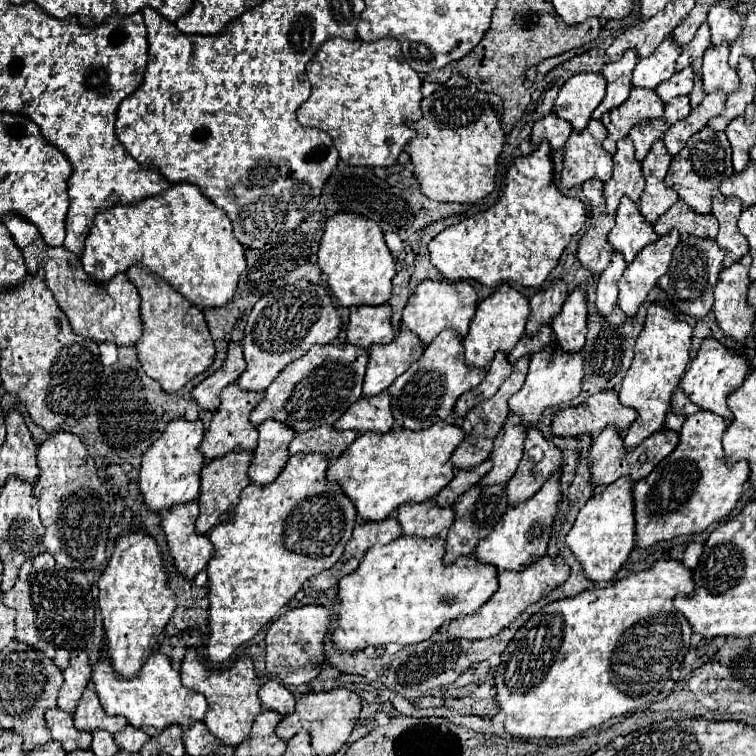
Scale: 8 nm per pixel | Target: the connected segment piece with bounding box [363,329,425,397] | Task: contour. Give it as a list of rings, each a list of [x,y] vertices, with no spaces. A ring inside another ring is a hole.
[[[401,329],[401,333],[387,345],[375,345],[369,349],[369,365],[363,383],[363,395],[377,395],[409,369],[421,353],[423,345],[415,339],[413,331]]]

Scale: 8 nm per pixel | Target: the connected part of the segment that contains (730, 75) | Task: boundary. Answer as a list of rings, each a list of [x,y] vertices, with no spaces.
[[[721,43],[719,47],[709,47],[703,55],[703,87],[705,93],[725,91],[727,95],[739,87],[739,75],[727,63],[729,45]]]

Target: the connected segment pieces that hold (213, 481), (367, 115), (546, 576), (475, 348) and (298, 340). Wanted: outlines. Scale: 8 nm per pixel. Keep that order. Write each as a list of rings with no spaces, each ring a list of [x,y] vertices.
[[[237,451],[237,453],[229,453],[217,459],[209,459],[203,465],[201,471],[201,495],[199,495],[199,507],[201,507],[201,515],[197,519],[197,531],[207,535],[223,517],[223,513],[227,509],[231,509],[233,505],[237,505],[241,491],[251,483],[247,469],[251,465],[251,451]]]
[[[393,37],[377,39],[377,41],[361,41],[361,39],[327,39],[315,57],[307,63],[307,77],[311,83],[309,99],[297,109],[297,119],[305,127],[323,129],[333,137],[333,143],[347,165],[375,165],[389,167],[397,161],[399,153],[409,143],[409,137],[415,135],[413,129],[407,127],[405,121],[417,121],[421,117],[421,85],[419,75],[403,61],[401,45]]]
[[[543,557],[531,567],[525,567],[525,571],[503,571],[499,573],[499,589],[497,593],[479,607],[479,611],[471,615],[461,615],[455,621],[451,621],[447,633],[453,637],[465,637],[465,639],[487,639],[503,631],[517,615],[521,615],[529,605],[537,603],[541,597],[545,597],[555,587],[563,585],[569,577],[569,565],[561,557]]]
[[[503,283],[499,285],[487,299],[483,299],[477,307],[475,319],[471,321],[471,329],[463,339],[463,347],[465,347],[465,361],[473,367],[481,367],[487,369],[493,361],[493,355],[497,351],[509,353],[513,349],[513,345],[519,341],[519,337],[525,331],[525,323],[527,317],[531,313],[529,301],[525,295],[521,295],[515,287]]]
[[[301,279],[291,287],[273,291],[271,295],[261,297],[253,311],[249,313],[243,353],[247,361],[245,373],[237,379],[239,387],[245,391],[265,391],[273,379],[295,359],[303,357],[311,345],[327,345],[341,331],[341,317],[333,305],[331,293],[327,287]]]

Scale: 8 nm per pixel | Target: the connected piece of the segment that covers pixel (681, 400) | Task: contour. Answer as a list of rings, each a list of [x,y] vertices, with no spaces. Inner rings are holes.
[[[681,387],[675,389],[675,395],[671,399],[671,409],[677,415],[691,415],[691,413],[697,413],[699,411],[699,407],[695,407],[695,405],[689,403],[689,399],[687,399],[687,395],[683,395],[683,389]]]

